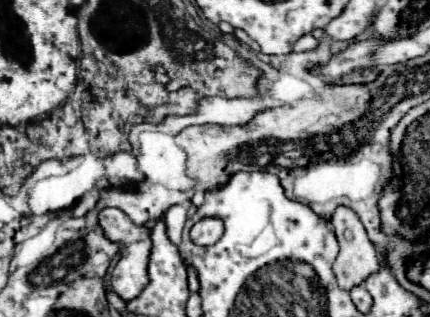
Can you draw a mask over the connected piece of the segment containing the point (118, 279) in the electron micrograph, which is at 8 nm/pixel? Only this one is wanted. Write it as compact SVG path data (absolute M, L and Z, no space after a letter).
M104 208L98 214L98 224L104 232L104 236L118 244L122 250L122 256L118 260L118 264L114 266L112 274L110 274L110 282L114 292L122 298L122 300L132 300L136 298L144 286L150 282L148 278L148 262L150 262L150 250L152 250L152 240L150 240L150 230L146 226L138 226L134 224L122 210L118 208Z

